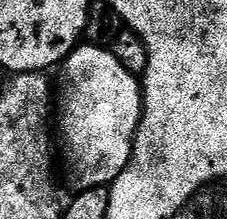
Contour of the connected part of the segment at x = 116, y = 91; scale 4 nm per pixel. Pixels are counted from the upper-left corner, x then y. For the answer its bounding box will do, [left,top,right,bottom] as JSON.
[58,43,144,189]

